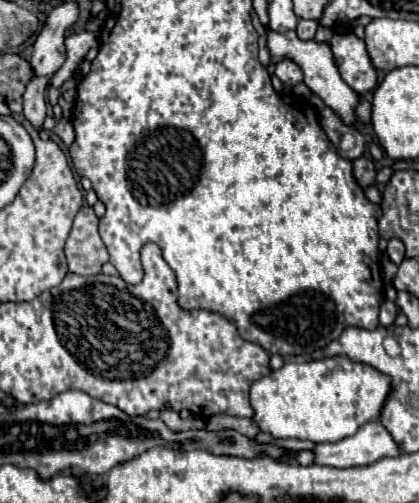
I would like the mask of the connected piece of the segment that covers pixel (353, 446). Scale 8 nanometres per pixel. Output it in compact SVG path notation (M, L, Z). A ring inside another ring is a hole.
M380 421L364 423L352 437L336 443L320 443L312 449L316 465L330 467L358 467L370 465L382 457L396 457L400 447L392 441L390 433Z

